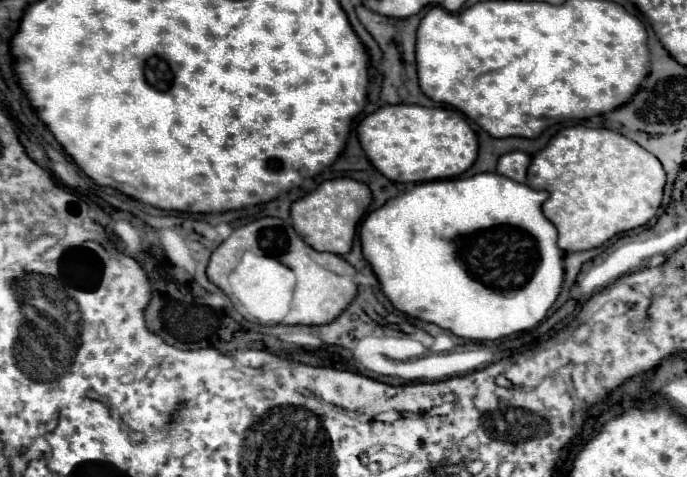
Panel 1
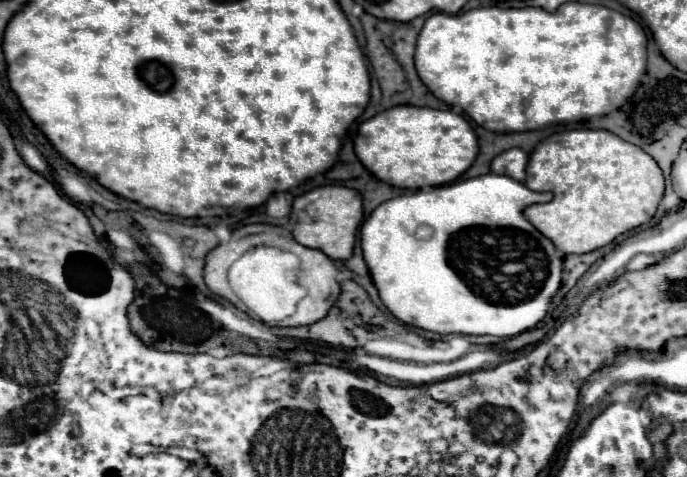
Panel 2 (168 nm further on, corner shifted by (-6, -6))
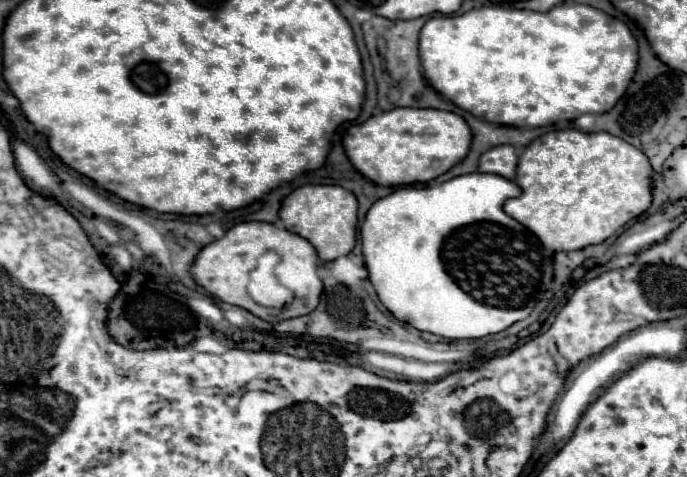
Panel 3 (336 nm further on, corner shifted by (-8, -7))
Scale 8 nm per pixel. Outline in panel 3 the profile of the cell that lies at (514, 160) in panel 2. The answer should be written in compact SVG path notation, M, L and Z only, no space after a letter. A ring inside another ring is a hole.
M498 145L498 147L492 147L490 151L480 155L478 171L480 173L496 173L496 175L514 179L516 163L518 163L518 155L516 155L514 147Z

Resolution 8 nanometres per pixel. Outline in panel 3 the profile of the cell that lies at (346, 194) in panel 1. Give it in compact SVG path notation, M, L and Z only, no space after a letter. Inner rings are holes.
M304 185L304 187L298 187L294 189L280 205L280 219L284 223L284 227L304 239L308 239L312 243L312 247L316 249L320 261L334 261L336 257L340 255L348 255L356 243L356 209L358 209L358 203L356 203L356 197L342 189L340 185Z

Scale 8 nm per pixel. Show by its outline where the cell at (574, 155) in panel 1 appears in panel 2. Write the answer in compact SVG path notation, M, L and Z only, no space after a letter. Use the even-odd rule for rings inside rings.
M570 130L548 136L530 154L526 168L526 186L536 192L552 190L554 194L554 198L546 204L528 206L524 212L528 220L548 240L552 240L562 254L586 254L652 220L664 194L664 174L658 164L654 164L654 158L650 154L608 130Z

